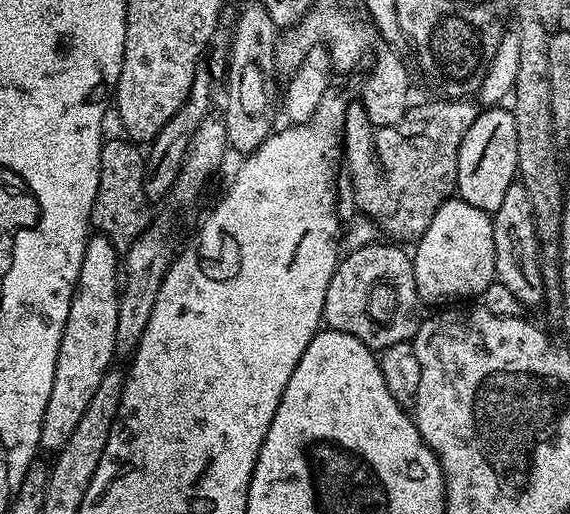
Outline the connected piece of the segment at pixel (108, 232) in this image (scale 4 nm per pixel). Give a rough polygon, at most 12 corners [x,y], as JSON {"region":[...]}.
{"region":[[127,138],[100,145],[91,223],[117,249],[150,227],[146,156]]}

